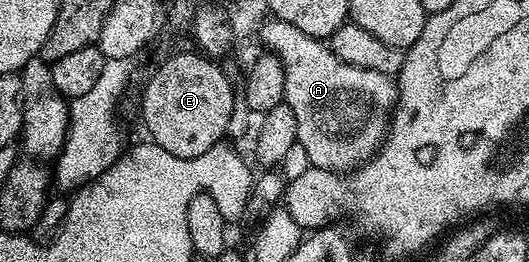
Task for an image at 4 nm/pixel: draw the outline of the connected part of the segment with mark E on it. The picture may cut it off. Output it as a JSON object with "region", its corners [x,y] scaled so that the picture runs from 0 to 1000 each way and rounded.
{"region":[[[374,195],[331,202],[280,302],[270,340],[270,477],[285,504],[280,508],[284,534],[319,576],[319,592],[335,592],[342,607],[378,599],[431,519],[429,489],[444,420],[448,340],[444,355],[435,302],[414,248],[412,229],[388,218]]]}

